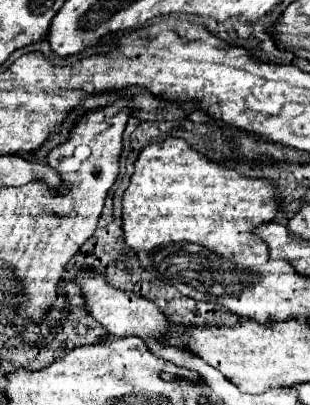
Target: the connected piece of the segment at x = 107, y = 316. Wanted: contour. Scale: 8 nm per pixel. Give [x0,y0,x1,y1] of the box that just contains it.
[77,273,175,337]

